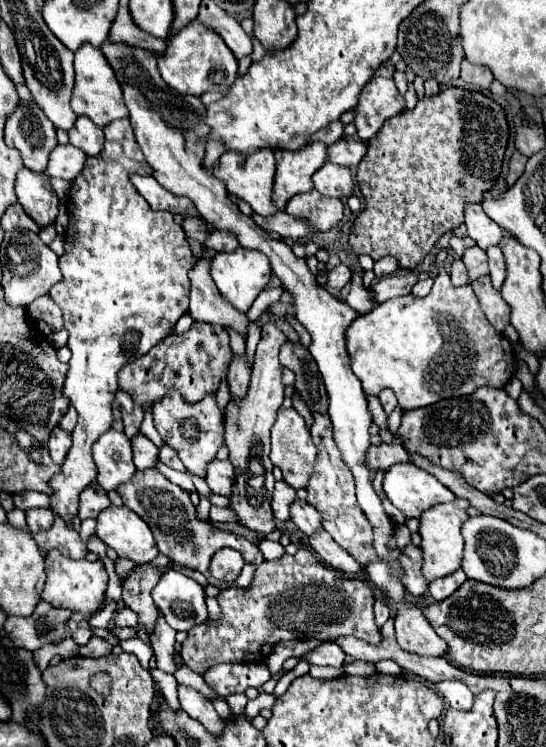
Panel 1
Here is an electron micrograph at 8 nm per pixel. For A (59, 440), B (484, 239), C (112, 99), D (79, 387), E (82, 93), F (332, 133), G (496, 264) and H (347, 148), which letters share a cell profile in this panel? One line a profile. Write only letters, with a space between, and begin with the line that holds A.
A
B
C E
D
F
G
H

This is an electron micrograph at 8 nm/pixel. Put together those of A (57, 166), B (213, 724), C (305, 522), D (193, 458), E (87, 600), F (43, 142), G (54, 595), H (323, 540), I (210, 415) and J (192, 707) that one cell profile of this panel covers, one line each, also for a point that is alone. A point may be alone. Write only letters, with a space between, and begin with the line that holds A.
A
B J
C
D I
E G
F
H

